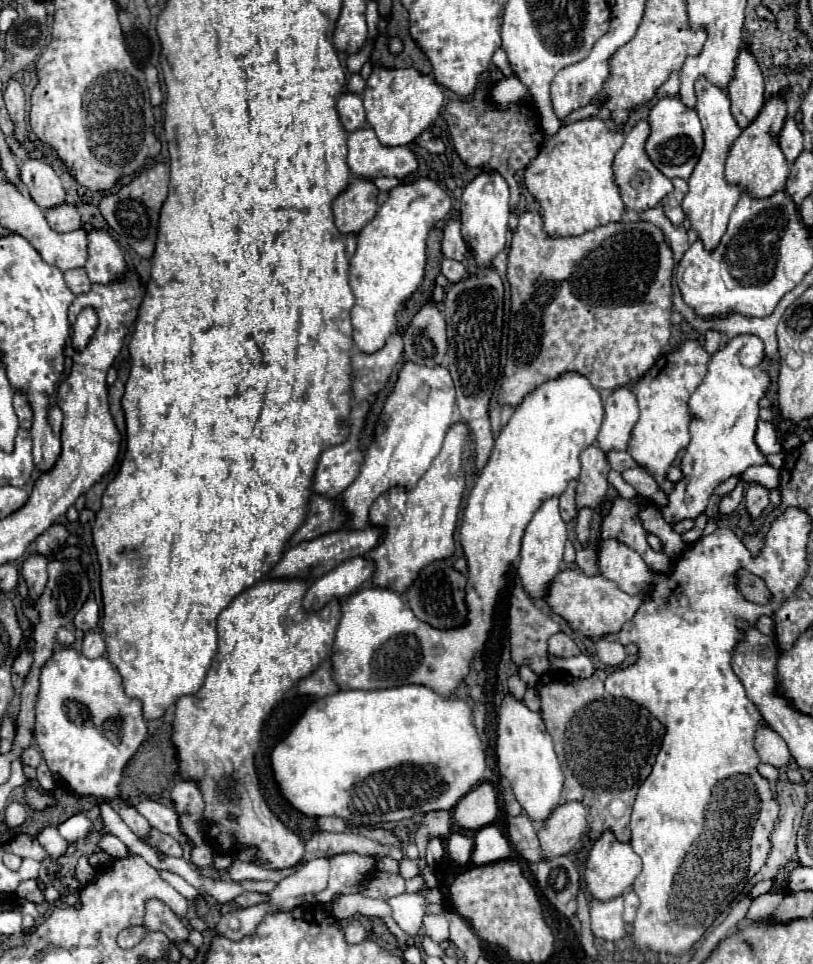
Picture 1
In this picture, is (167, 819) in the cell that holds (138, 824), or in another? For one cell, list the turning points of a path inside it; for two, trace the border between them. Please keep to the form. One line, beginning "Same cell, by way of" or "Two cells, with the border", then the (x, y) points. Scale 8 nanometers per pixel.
Two cells, with the border (132, 803), (135, 812), (145, 817), (153, 828)

